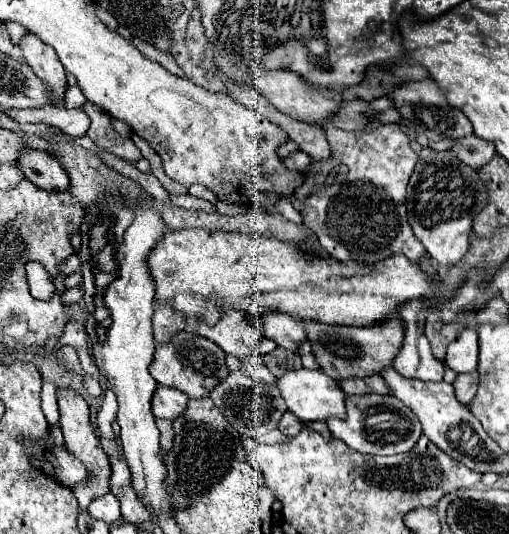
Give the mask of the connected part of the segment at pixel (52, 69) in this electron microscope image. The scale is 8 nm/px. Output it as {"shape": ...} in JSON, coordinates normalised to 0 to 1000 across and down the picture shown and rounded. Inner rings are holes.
{"shape":[[[55,62],[43,81],[43,99],[55,114],[55,122],[63,125],[63,133],[75,140],[75,148],[86,148],[86,155],[94,155],[94,163],[102,163],[102,178],[110,178],[110,193],[102,197],[126,197],[126,174],[134,167],[130,155],[130,133],[110,103],[110,96],[90,84],[79,81],[79,69]]]}

